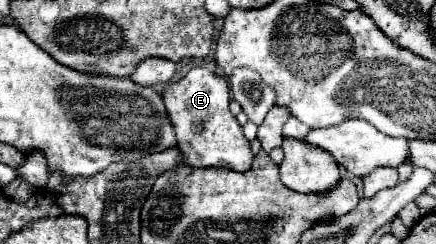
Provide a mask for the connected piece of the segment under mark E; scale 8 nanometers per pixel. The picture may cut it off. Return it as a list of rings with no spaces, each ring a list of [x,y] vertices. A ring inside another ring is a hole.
[[[192,68],[180,82],[170,84],[162,98],[178,136],[178,148],[186,156],[190,168],[226,166],[236,172],[246,172],[252,166],[254,154],[250,142],[228,108],[230,88],[224,76],[218,76],[208,68]]]

